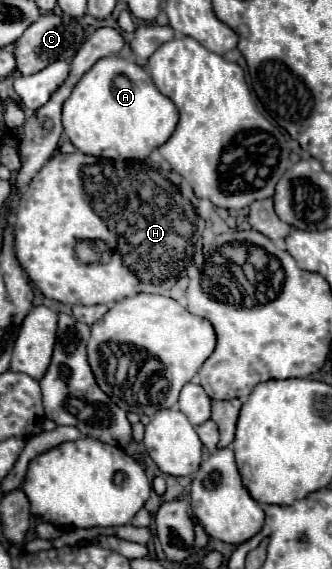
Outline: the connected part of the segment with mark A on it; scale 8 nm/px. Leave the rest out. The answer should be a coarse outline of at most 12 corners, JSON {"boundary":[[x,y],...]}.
{"boundary":[[107,56],[63,104],[83,154],[145,160],[177,108],[145,68]]}

